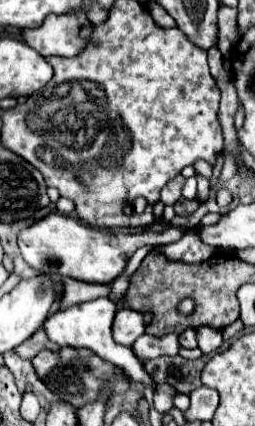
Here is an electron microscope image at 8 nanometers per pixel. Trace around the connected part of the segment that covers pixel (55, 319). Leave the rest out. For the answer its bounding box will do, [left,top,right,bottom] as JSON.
[43,298,155,388]

